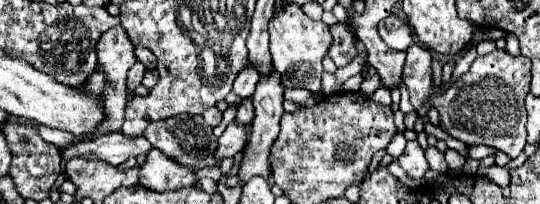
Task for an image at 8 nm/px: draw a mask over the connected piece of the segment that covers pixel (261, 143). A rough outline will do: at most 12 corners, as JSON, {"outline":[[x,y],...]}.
{"outline":[[275,68],[251,96],[255,118],[239,178],[267,178],[283,88]]}

